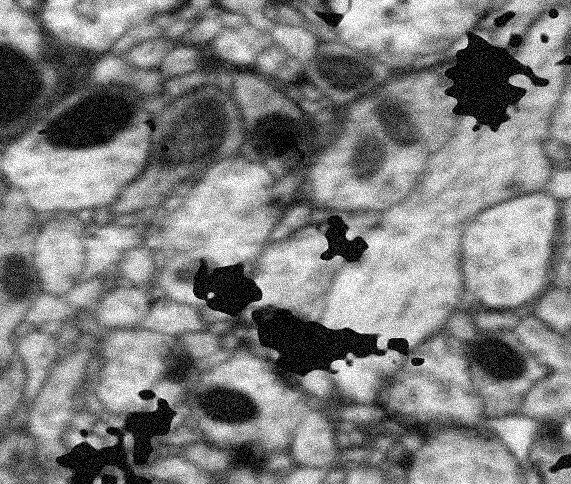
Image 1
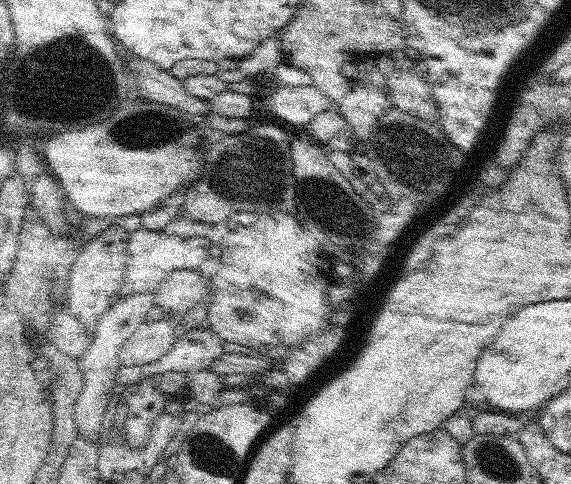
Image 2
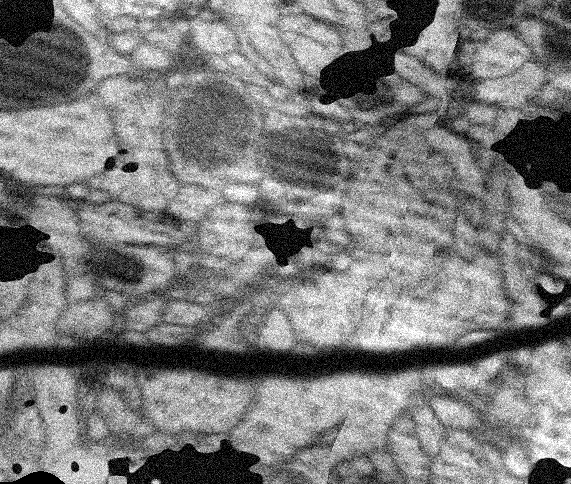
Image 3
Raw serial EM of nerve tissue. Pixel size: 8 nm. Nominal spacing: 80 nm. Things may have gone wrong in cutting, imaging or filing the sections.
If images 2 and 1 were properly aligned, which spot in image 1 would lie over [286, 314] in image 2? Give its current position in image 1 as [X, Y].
[231, 256]

